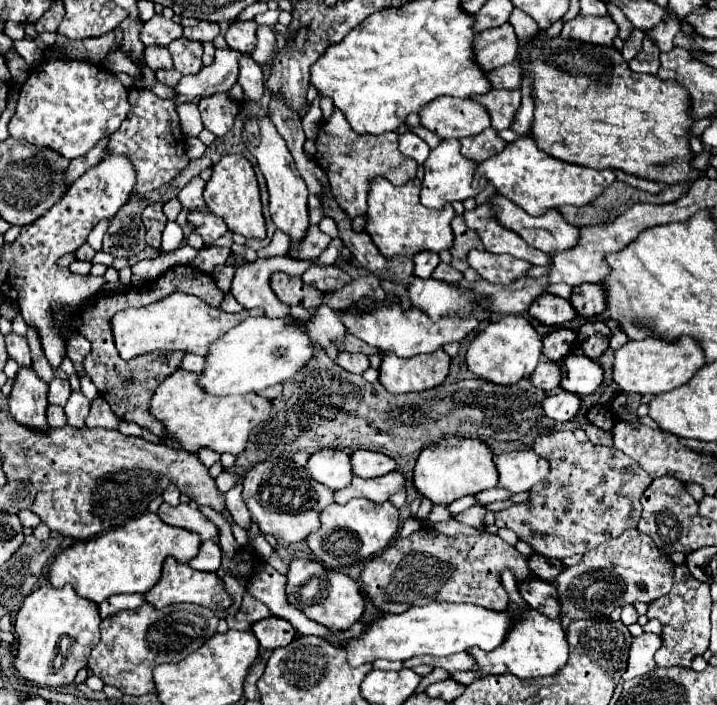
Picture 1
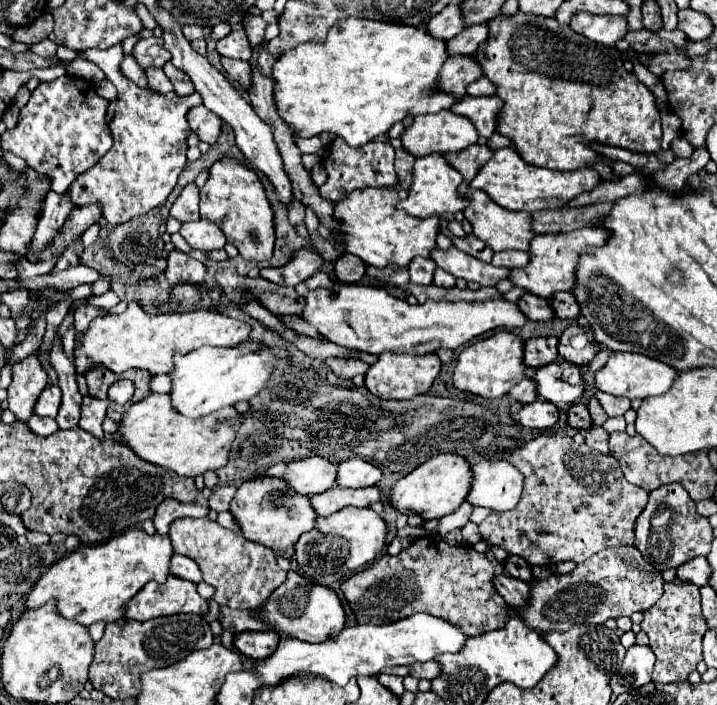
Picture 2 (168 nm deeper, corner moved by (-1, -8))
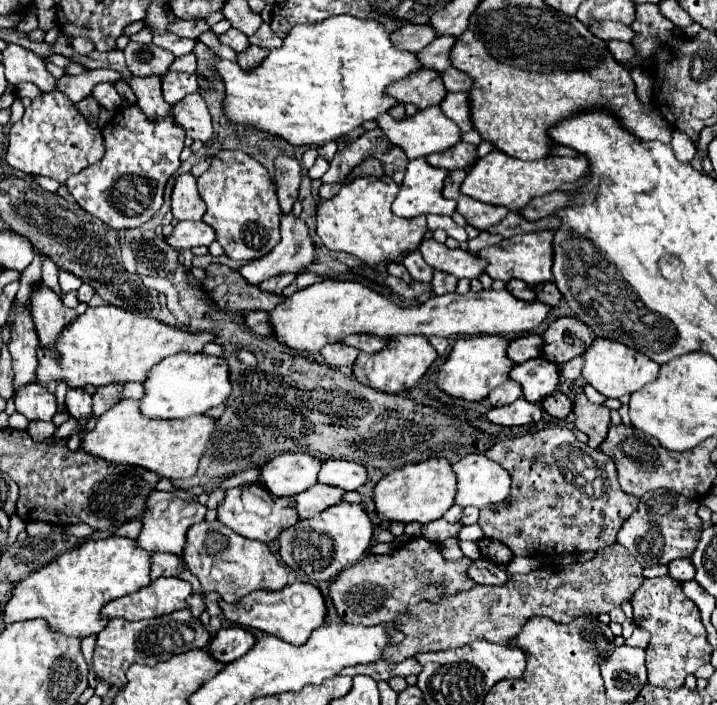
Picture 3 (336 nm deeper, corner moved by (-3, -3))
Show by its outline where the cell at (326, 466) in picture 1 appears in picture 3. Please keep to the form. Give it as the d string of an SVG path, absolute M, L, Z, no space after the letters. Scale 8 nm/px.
M304 452L282 454L262 466L260 482L274 496L296 496L318 482L322 460Z

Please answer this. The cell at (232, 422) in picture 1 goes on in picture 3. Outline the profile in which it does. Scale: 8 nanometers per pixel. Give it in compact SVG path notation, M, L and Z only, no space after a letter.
M120 400L102 414L96 428L82 434L82 448L94 456L102 456L114 464L134 464L158 472L168 480L192 478L198 472L200 458L208 448L210 436L216 430L216 418L198 414L182 420L148 418L140 412L136 400Z

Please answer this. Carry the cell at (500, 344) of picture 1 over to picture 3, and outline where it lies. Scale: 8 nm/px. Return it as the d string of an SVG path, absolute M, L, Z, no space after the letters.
M504 336L458 338L452 346L448 360L442 364L438 372L438 386L454 398L466 398L466 400L486 398L490 390L510 380L510 370L514 368L514 362L506 354L508 346L510 346L510 340Z

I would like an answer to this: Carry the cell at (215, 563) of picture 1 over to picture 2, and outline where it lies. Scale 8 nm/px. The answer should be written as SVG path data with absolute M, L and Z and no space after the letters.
M178 553L172 555L170 575L176 575L176 577L186 579L186 581L192 581L192 583L200 583L200 581L202 581L202 573L200 573L198 565L196 565L192 559L182 557L182 555L178 555Z

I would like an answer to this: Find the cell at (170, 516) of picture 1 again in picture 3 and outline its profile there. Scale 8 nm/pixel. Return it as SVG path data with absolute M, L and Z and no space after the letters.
M198 522L188 528L186 546L182 552L188 570L198 576L204 592L218 592L224 602L236 602L254 590L278 590L286 584L284 564L260 540L250 540L234 534L230 528L214 522Z

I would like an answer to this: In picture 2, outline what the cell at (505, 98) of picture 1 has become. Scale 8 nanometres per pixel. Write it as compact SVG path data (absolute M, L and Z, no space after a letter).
M464 95L460 101L456 101L456 105L452 105L450 111L470 119L474 123L478 135L489 139L492 133L496 133L496 113L502 107L502 101L496 99L494 95L490 95L490 97Z

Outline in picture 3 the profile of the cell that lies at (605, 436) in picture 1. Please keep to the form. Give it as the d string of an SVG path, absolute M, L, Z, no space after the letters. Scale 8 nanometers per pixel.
M578 394L574 400L574 426L576 430L588 436L590 448L598 448L606 440L610 428L610 410L602 404L592 404L584 394Z

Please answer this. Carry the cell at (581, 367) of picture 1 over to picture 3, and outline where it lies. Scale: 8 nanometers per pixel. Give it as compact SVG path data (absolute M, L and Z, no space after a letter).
M544 358L518 364L514 372L510 372L510 378L522 384L524 398L530 402L542 402L544 398L552 396L560 388L560 382L562 382L560 366Z

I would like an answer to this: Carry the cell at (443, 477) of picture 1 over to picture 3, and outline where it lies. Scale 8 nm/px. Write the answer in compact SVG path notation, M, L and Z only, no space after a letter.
M430 458L420 464L410 464L398 472L386 474L374 488L376 512L384 520L420 522L428 524L442 518L442 514L454 504L456 496L456 474L446 458Z

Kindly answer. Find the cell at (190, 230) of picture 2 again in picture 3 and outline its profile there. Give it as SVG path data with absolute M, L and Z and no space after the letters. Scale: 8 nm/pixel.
M186 220L174 226L172 236L168 236L168 244L176 250L194 248L194 246L210 246L214 242L214 228L210 228L202 220Z

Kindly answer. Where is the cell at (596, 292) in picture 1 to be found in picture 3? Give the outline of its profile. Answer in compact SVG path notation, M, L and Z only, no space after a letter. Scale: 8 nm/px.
M546 282L546 284L538 284L536 290L536 296L540 302L548 304L548 306L558 306L560 300L562 300L562 292L556 288L554 282Z

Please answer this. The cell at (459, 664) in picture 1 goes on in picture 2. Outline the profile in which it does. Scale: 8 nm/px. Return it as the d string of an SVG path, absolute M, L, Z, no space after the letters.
M428 661L424 665L410 665L410 675L416 679L434 679L440 675L440 665L436 661Z

